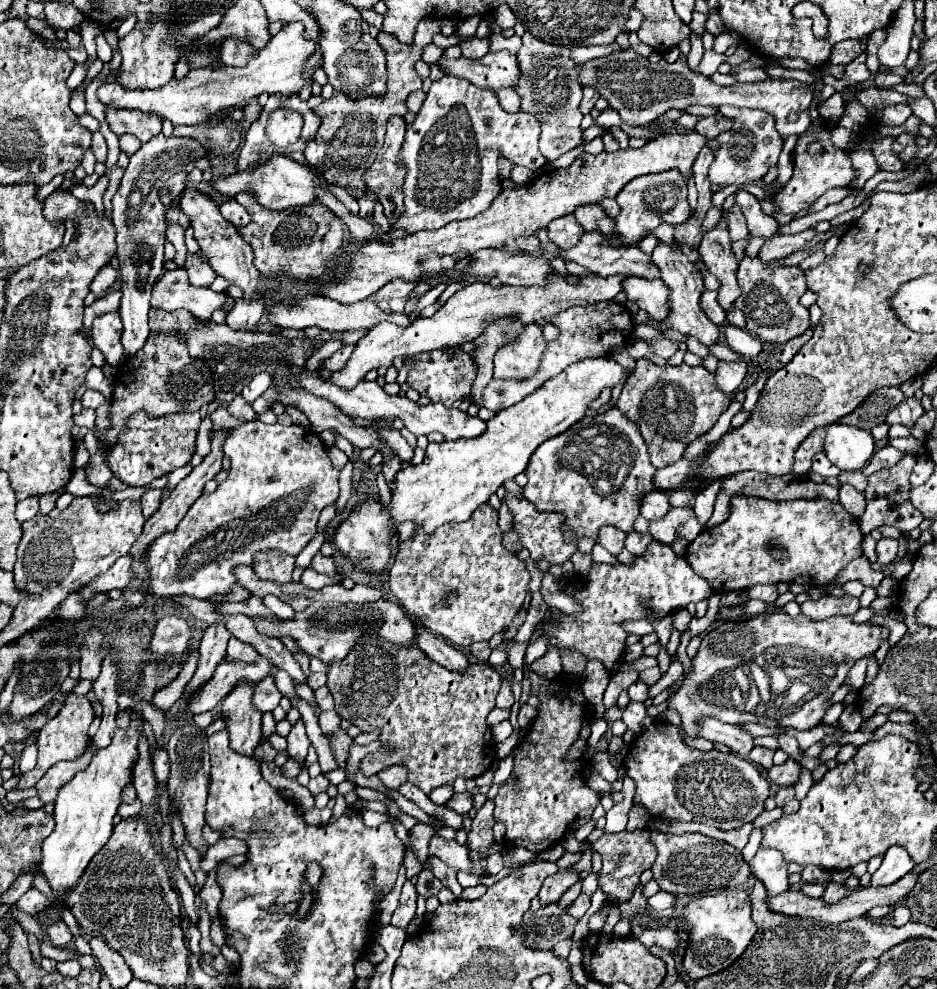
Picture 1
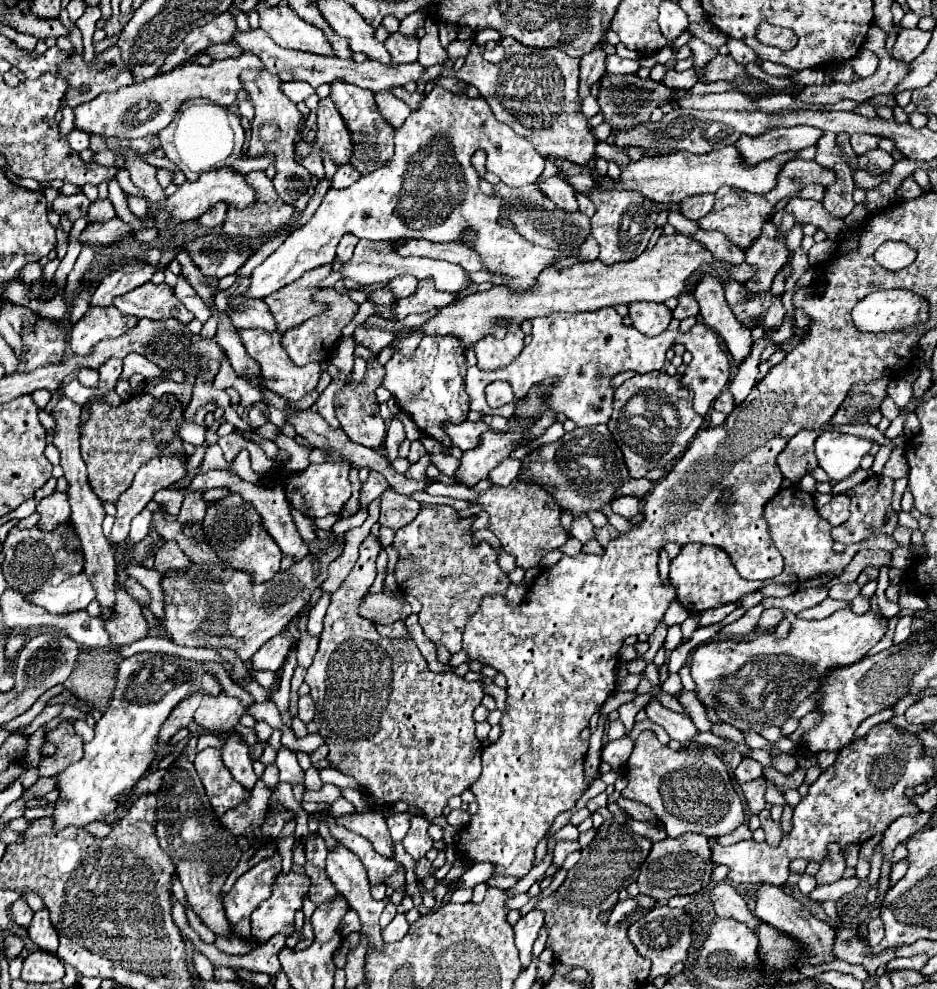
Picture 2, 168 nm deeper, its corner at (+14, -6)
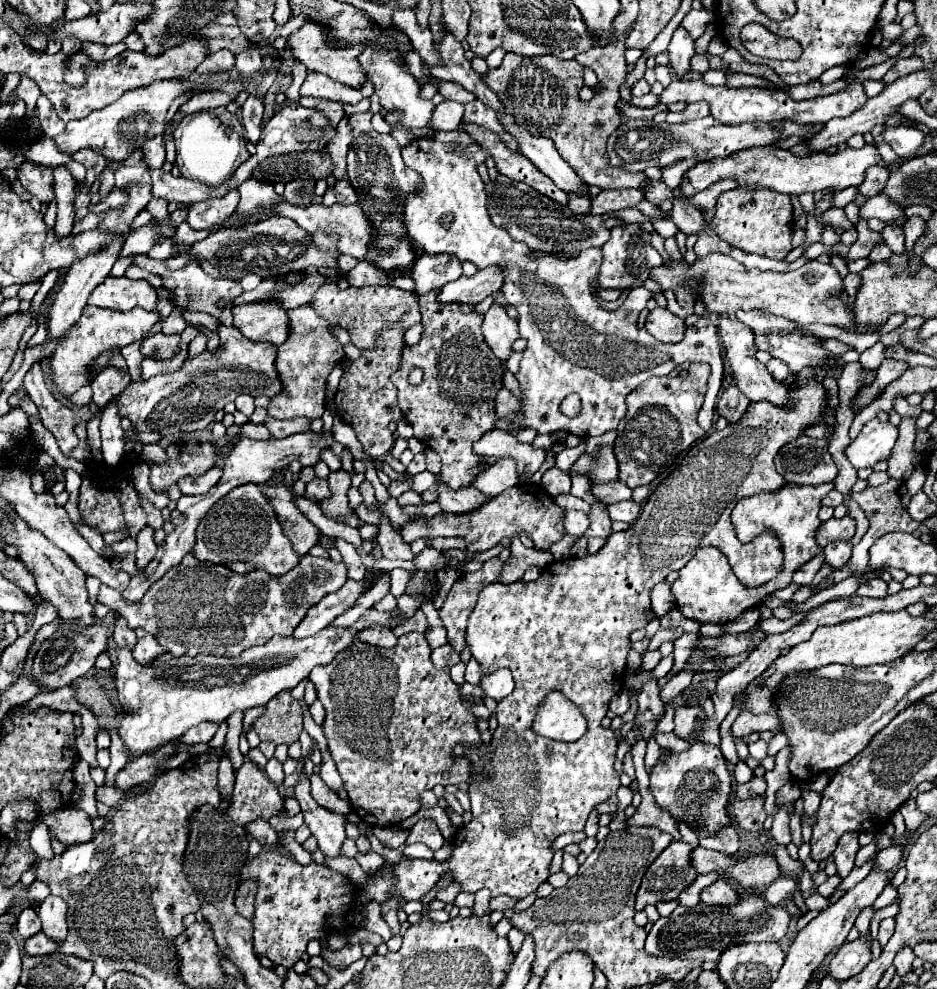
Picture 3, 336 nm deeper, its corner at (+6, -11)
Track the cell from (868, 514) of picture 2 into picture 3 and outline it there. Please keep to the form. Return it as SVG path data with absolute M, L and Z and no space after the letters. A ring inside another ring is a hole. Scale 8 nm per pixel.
M834 541L824 547L826 563L830 563L834 569L842 569L846 561L852 555L852 541Z

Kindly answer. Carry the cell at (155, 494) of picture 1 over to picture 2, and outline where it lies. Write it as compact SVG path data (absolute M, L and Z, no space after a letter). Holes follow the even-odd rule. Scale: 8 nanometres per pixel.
M144 508L144 510L132 520L132 528L130 528L130 534L128 534L128 542L140 542L140 538L148 536L150 520L152 520L152 512L150 512L148 508Z

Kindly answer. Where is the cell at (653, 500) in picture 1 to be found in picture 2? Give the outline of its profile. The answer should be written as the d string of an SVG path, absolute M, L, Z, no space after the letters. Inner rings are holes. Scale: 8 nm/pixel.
M620 496L612 500L612 510L624 518L632 518L640 512L640 500L634 496Z

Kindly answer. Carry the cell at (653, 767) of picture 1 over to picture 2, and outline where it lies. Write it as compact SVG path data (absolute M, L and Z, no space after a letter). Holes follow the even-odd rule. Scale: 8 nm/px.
M644 730L640 732L634 750L630 754L626 766L626 778L628 778L628 786L624 788L622 796L650 806L658 814L660 822L666 826L668 836L672 838L678 838L686 832L696 832L714 838L714 836L730 834L744 822L744 806L738 792L734 790L732 778L728 774L728 766L720 760L716 750L710 746L700 746L698 750L690 750L690 752L670 750L668 746L660 744L660 740L652 730Z

